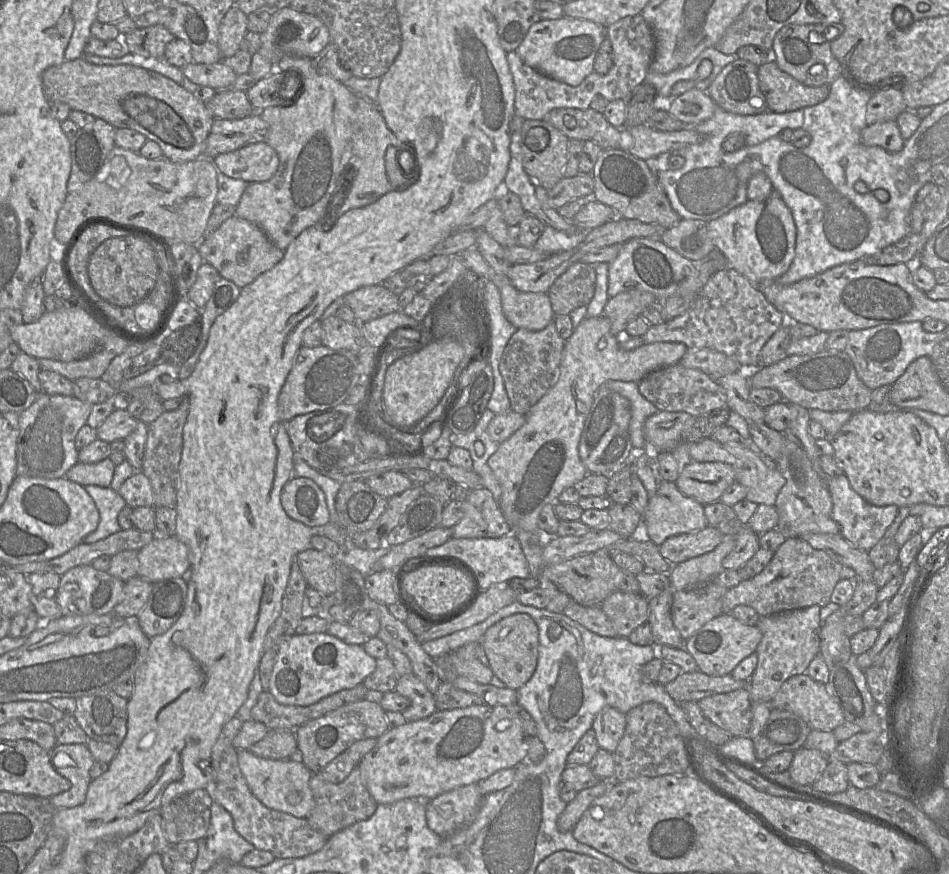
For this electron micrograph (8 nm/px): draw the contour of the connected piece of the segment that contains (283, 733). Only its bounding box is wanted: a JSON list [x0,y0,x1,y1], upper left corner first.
[248,729,297,759]

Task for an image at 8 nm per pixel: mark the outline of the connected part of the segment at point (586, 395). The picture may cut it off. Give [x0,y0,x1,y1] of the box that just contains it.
[488,315,687,543]

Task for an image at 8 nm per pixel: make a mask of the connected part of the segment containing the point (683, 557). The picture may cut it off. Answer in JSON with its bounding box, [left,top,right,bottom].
[659,525,724,566]

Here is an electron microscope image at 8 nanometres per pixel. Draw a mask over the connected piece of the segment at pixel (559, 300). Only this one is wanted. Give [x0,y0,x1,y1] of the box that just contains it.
[548,263,596,315]

